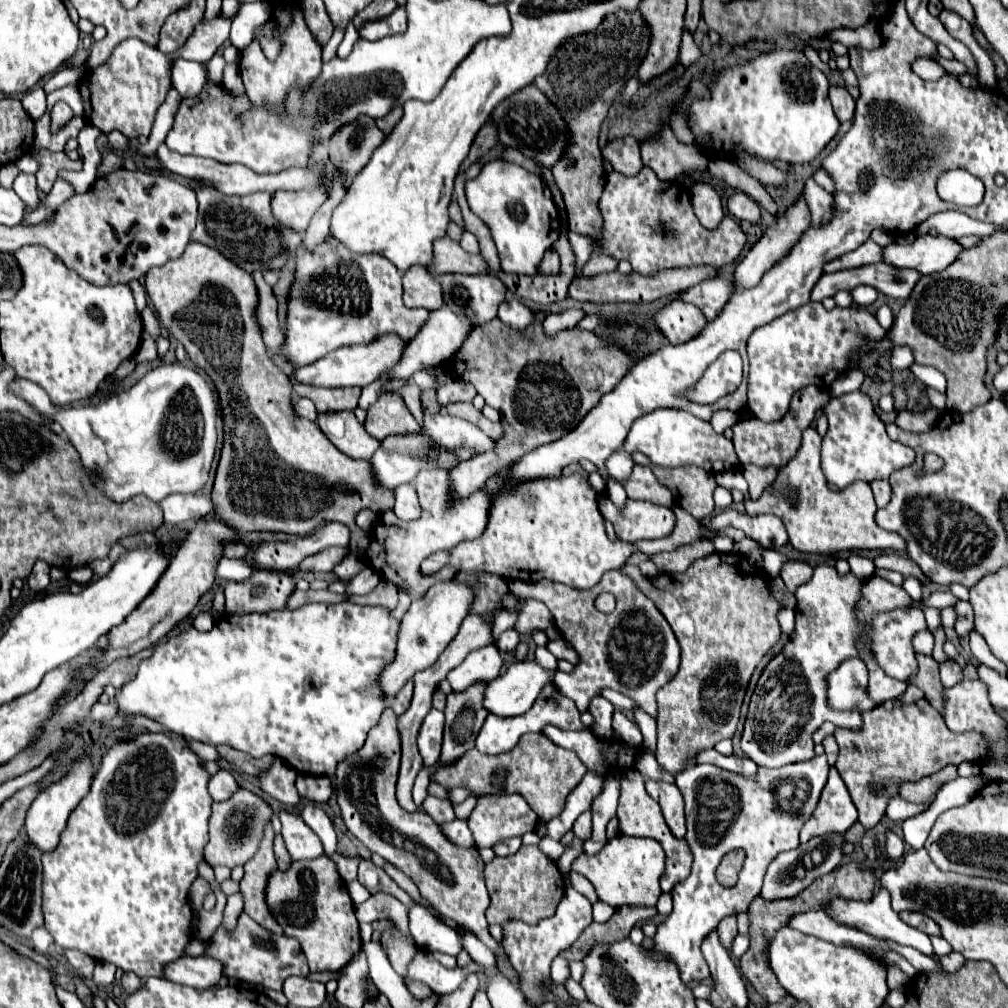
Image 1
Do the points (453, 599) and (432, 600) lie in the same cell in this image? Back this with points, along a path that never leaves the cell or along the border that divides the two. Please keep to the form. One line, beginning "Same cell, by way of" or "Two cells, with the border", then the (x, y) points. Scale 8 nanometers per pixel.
Same cell, by way of (442, 599)

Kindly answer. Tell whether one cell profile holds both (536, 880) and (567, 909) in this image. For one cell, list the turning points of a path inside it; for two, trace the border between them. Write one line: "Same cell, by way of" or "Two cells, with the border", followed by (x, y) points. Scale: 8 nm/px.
Two cells, with the border (504, 925), (512, 920), (521, 920), (526, 924), (536, 925), (540, 923), (540, 920), (553, 916), (556, 913), (560, 900), (563, 900), (566, 889)

